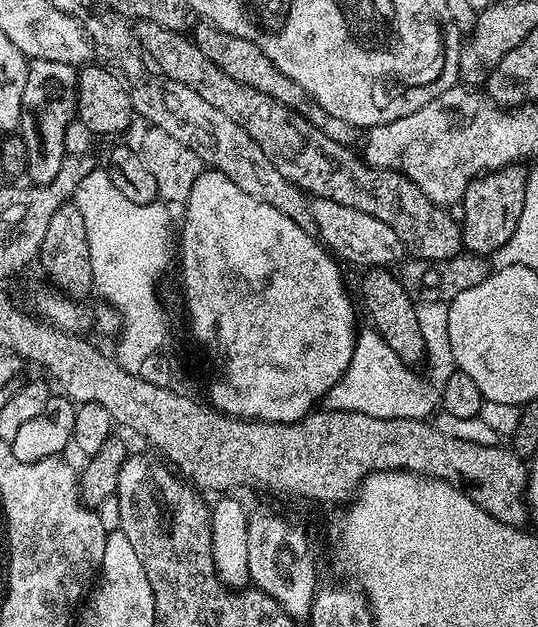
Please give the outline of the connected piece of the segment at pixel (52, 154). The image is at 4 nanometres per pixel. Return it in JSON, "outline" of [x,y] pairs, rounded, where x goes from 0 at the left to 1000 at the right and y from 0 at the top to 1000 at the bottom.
{"outline":[[[100,94],[54,96],[48,145],[41,145],[41,177],[33,214],[48,228],[50,287],[63,295],[91,295],[115,266],[123,203],[143,191],[139,104],[108,100]]]}

